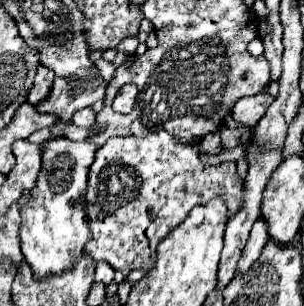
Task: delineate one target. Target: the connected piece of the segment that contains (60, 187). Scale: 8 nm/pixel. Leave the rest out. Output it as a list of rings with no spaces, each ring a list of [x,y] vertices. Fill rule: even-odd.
[[[64,136],[50,138],[40,144],[42,170],[36,186],[30,190],[30,196],[24,198],[24,202],[18,202],[22,214],[22,254],[34,270],[34,278],[62,274],[62,270],[74,266],[74,258],[82,254],[84,244],[90,240],[84,192],[88,168],[94,162],[96,150],[98,146],[94,142],[72,142]]]

